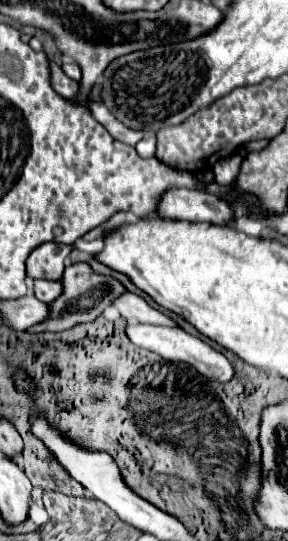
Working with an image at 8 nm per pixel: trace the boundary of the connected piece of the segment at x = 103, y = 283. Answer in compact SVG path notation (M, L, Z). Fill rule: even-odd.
M71 264L71 266L67 266L61 284L63 284L63 294L55 302L49 304L49 316L41 324L31 326L27 330L29 334L63 332L63 330L69 330L69 328L73 328L77 324L93 322L121 292L125 292L125 288L117 280L101 276L101 274L95 274L87 264Z

